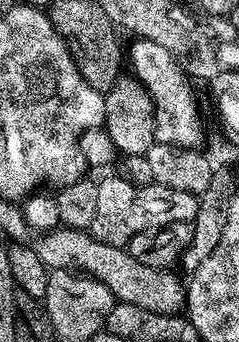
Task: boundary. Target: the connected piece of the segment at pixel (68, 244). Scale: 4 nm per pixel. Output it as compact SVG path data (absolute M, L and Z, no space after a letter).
M58 227L42 237L43 242L37 246L41 262L49 270L70 268L84 276L93 276L97 282L105 285L120 304L141 306L141 310L153 310L153 314L182 313L185 308L185 284L179 281L174 271L165 268L144 266L137 262L126 247L106 244L96 239L88 231L78 228Z

